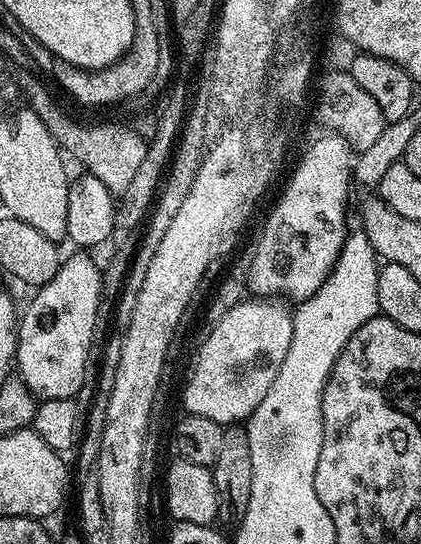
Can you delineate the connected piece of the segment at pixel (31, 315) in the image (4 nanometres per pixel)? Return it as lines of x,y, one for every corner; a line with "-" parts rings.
76,251
72,258
61,264
60,270
42,286
35,290
32,302
23,306
18,317
16,331
16,360
19,380
40,401
50,399
75,398
85,388
84,376
89,376
87,361
92,353
92,336
96,333
96,316
100,313
100,275
102,269
92,262
84,251

